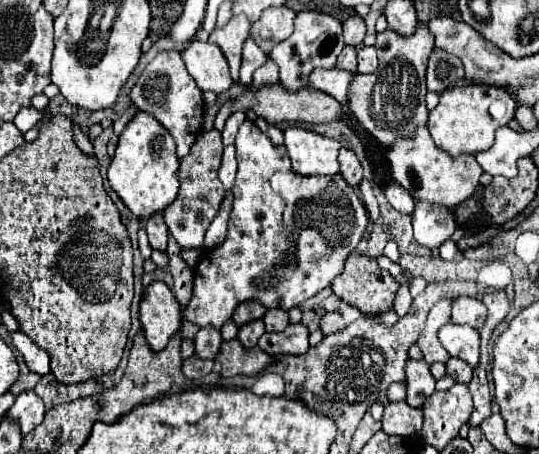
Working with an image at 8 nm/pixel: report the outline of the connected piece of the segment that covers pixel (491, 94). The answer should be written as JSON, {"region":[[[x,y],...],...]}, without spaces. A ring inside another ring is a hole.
{"region":[[[464,85],[444,91],[440,95],[440,103],[434,111],[430,111],[428,119],[428,131],[436,143],[438,149],[452,157],[460,155],[476,155],[480,151],[486,151],[494,143],[494,133],[502,125],[508,125],[514,117],[516,103],[510,95],[506,95],[500,89],[484,87],[484,85]]]}

